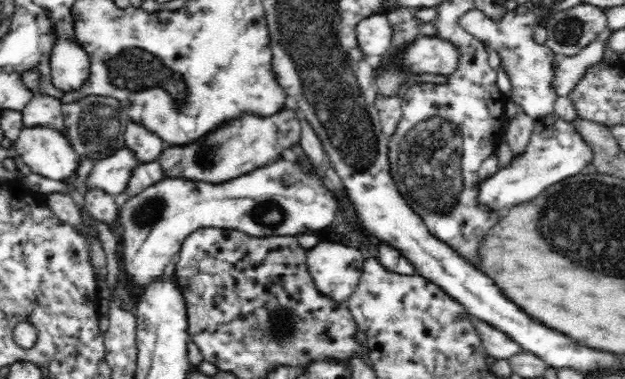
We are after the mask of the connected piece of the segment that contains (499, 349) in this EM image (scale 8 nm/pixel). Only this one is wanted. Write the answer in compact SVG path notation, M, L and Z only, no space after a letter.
M475 318L473 324L480 331L482 344L485 345L486 352L490 353L491 356L497 359L508 359L523 351L520 344L490 324Z

